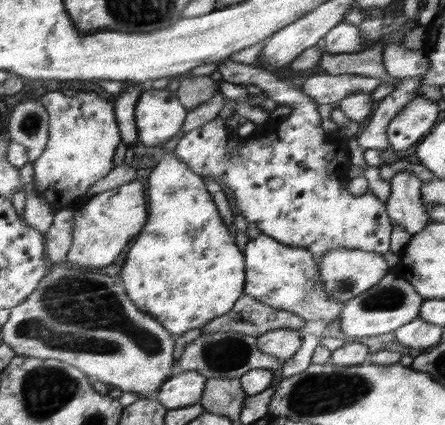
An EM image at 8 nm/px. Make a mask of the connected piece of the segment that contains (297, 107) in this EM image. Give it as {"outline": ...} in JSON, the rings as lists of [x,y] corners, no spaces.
{"outline":[[[224,60],[220,66],[218,66],[218,71],[222,74],[222,80],[228,81],[228,83],[235,83],[236,85],[245,86],[248,83],[250,85],[254,84],[256,87],[265,93],[276,105],[290,107],[290,115],[285,117],[284,120],[280,122],[267,122],[264,126],[264,130],[260,132],[254,132],[254,134],[248,136],[247,138],[242,138],[240,142],[236,143],[232,153],[228,152],[228,143],[231,139],[238,139],[240,136],[236,132],[230,132],[226,129],[225,120],[222,118],[215,118],[212,121],[206,123],[202,127],[193,129],[186,134],[181,135],[181,140],[175,148],[174,154],[176,154],[183,162],[186,162],[192,170],[196,171],[197,174],[206,177],[212,177],[220,184],[226,183],[232,191],[234,191],[234,199],[236,199],[236,209],[244,216],[247,223],[254,223],[260,231],[264,232],[266,235],[272,236],[272,239],[279,241],[280,243],[292,245],[292,247],[300,247],[304,250],[311,252],[312,254],[322,255],[332,251],[332,249],[338,249],[338,247],[344,247],[344,249],[358,249],[358,251],[368,251],[368,253],[374,254],[385,254],[390,252],[390,242],[391,233],[393,230],[393,222],[390,216],[387,214],[386,204],[384,199],[378,197],[372,193],[372,191],[367,191],[364,196],[354,197],[350,191],[348,191],[349,180],[352,179],[352,171],[349,170],[350,162],[352,159],[352,147],[348,146],[349,139],[346,137],[334,137],[331,136],[328,131],[324,131],[324,115],[320,115],[320,105],[321,103],[316,103],[312,98],[309,98],[301,90],[301,88],[295,88],[291,86],[286,80],[276,77],[274,71],[270,69],[260,68],[254,65],[241,64],[232,60]]]}

